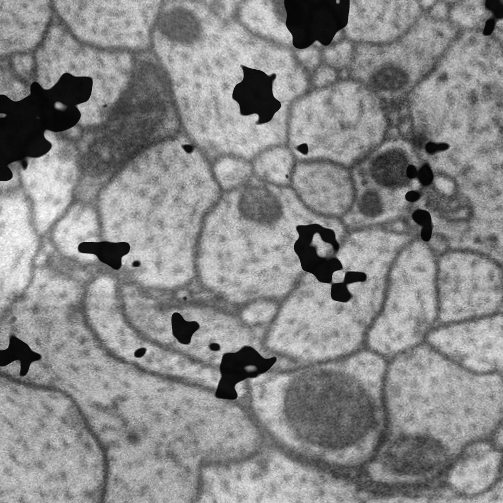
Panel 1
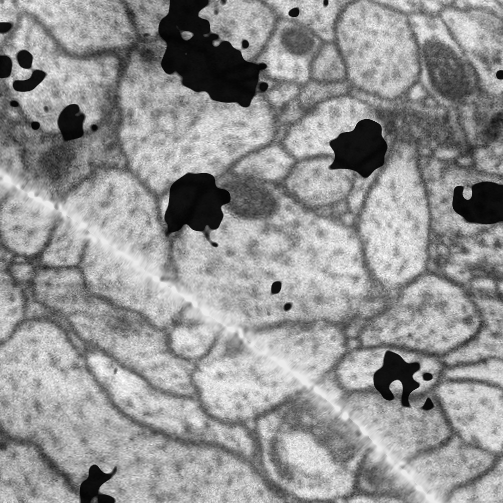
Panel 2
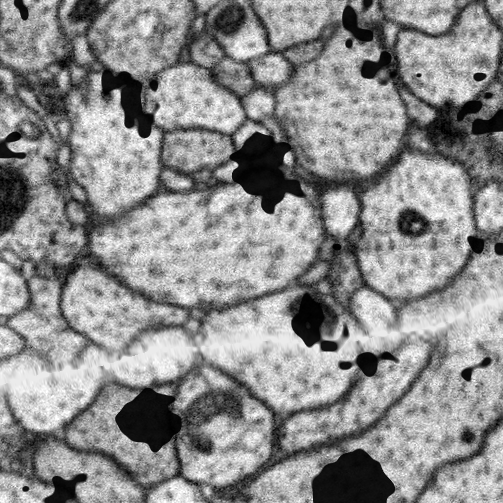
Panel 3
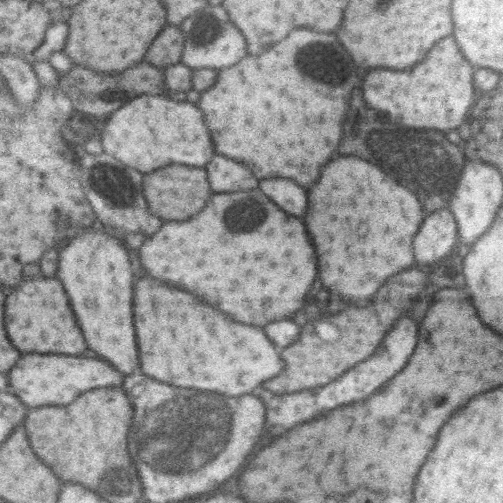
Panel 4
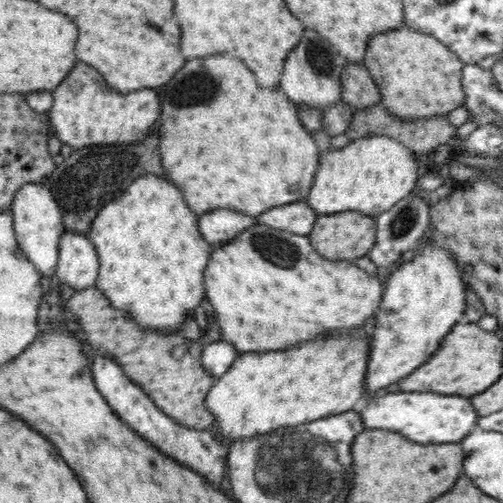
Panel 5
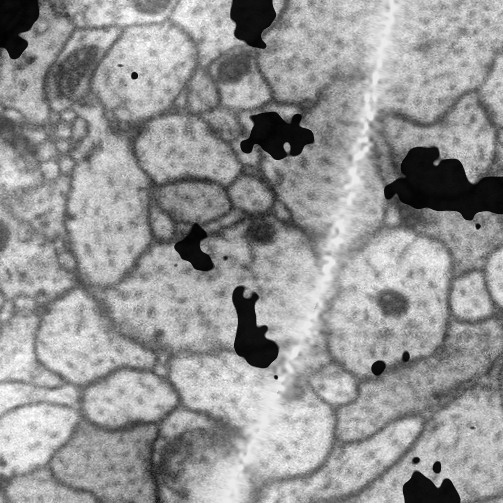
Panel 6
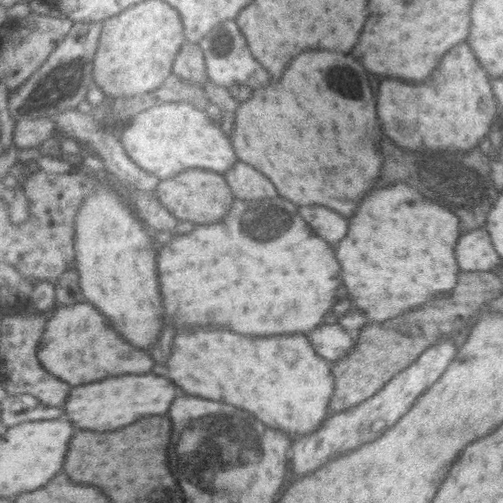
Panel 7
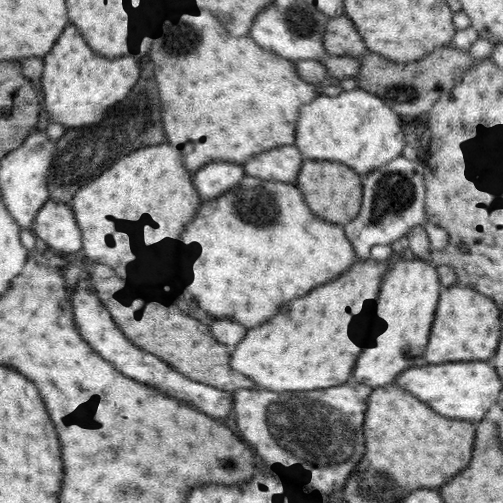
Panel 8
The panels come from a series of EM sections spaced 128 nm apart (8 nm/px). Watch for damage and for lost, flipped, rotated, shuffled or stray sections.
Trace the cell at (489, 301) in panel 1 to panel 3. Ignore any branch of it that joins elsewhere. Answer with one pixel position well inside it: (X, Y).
(93, 303)

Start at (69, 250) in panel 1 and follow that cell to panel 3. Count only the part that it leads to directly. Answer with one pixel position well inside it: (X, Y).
(492, 211)

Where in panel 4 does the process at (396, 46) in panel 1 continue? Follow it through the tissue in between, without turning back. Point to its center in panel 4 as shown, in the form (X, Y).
(94, 93)

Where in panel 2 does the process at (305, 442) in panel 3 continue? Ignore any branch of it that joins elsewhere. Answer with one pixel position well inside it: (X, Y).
(180, 417)

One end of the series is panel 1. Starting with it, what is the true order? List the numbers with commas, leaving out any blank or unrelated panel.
1, 8, 4, 5, 7, 2, 6, 3

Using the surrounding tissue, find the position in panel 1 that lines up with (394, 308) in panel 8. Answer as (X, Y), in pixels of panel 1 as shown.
(401, 274)

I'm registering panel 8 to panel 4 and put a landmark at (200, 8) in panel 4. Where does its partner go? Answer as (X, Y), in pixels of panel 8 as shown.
(303, 5)

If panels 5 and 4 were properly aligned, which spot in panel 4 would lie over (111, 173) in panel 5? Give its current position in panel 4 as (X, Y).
(405, 161)

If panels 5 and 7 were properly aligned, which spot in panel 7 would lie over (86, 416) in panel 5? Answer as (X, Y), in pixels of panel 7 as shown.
(451, 391)

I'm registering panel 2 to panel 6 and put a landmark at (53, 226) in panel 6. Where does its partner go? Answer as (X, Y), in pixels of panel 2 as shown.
(445, 216)

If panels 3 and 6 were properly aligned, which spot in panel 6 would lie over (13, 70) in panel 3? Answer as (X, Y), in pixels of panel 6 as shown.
(13, 107)

